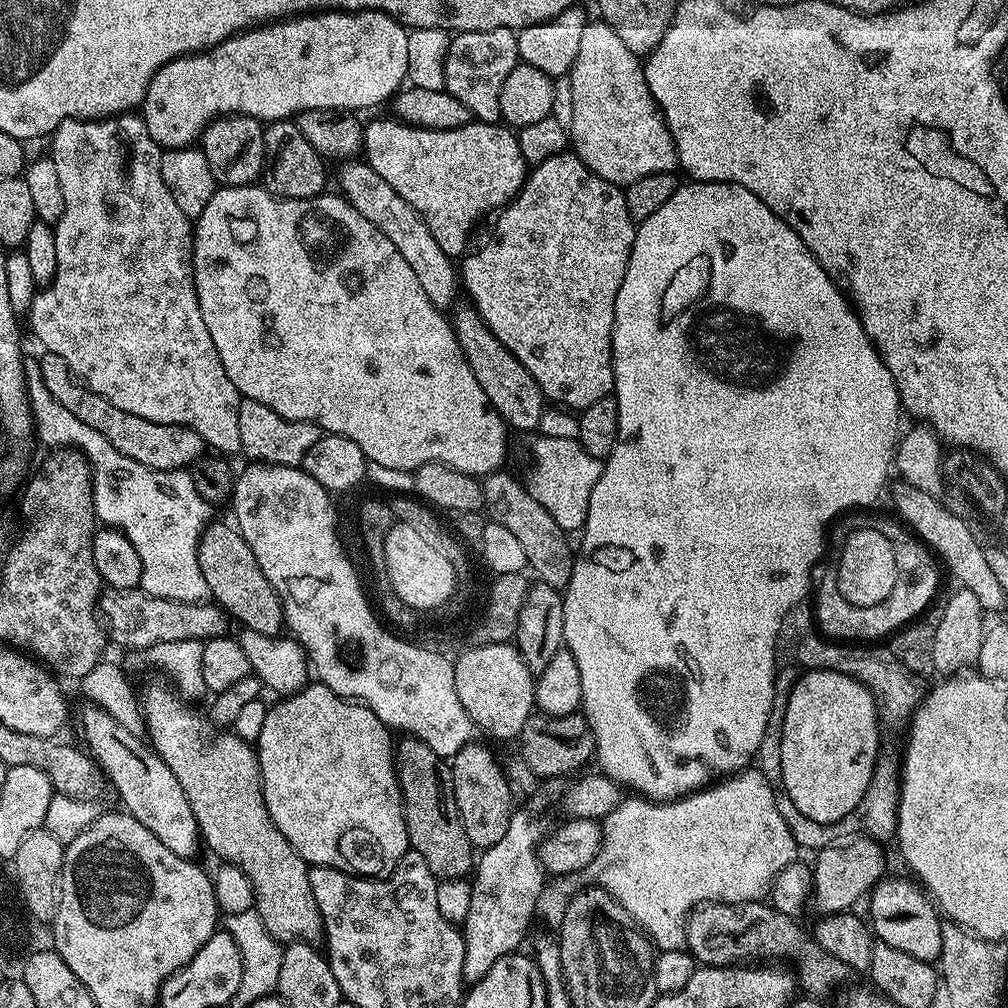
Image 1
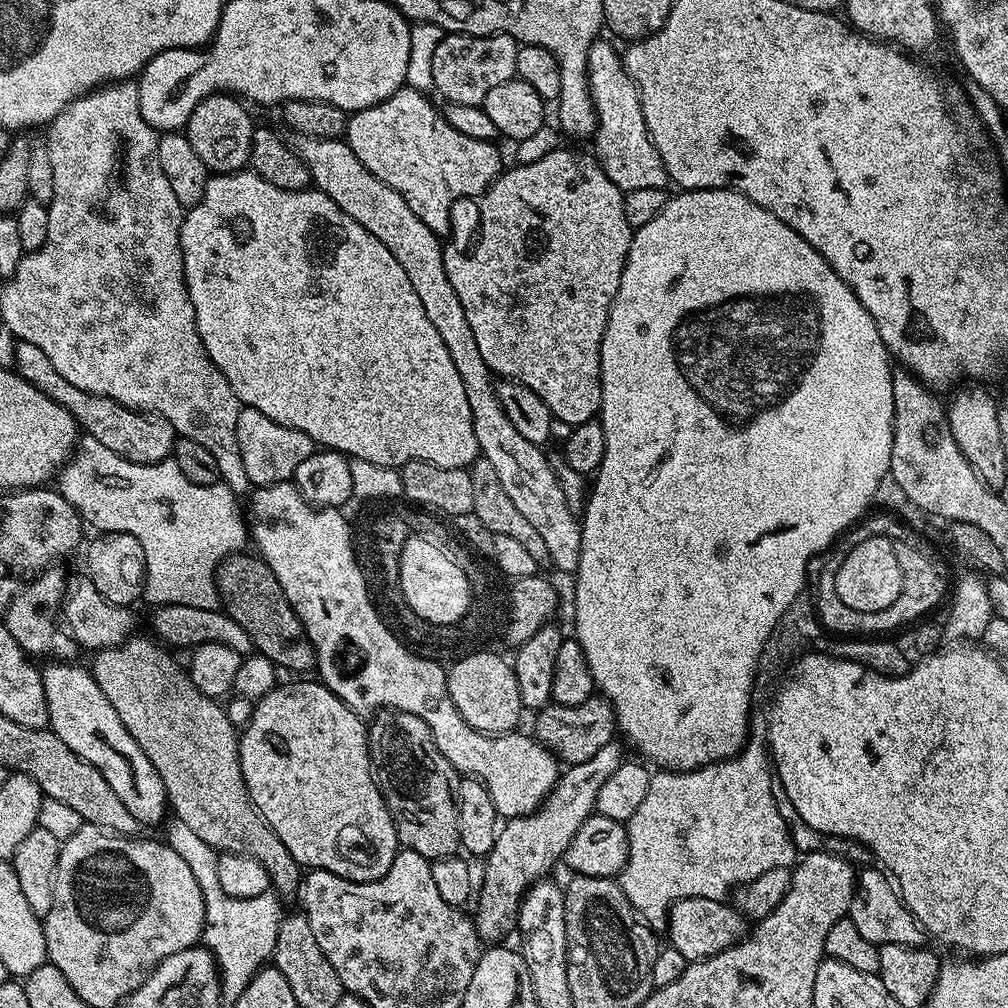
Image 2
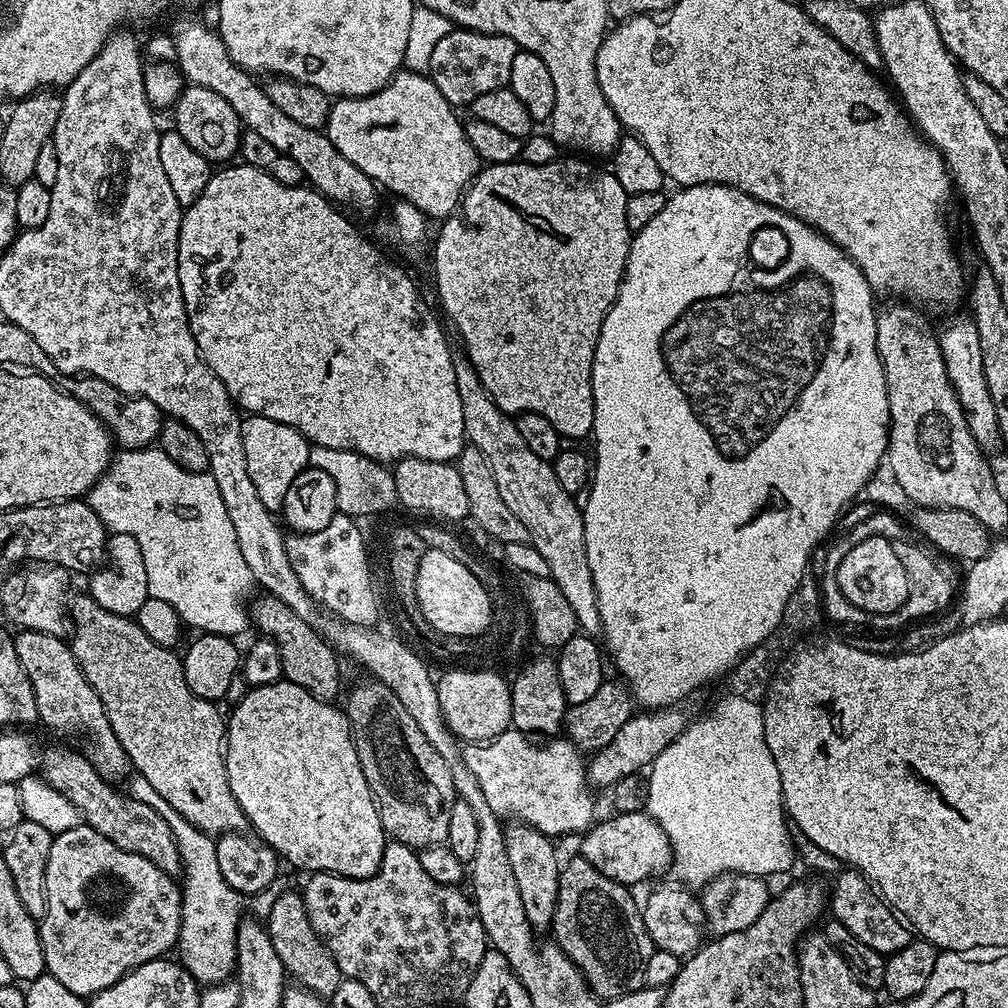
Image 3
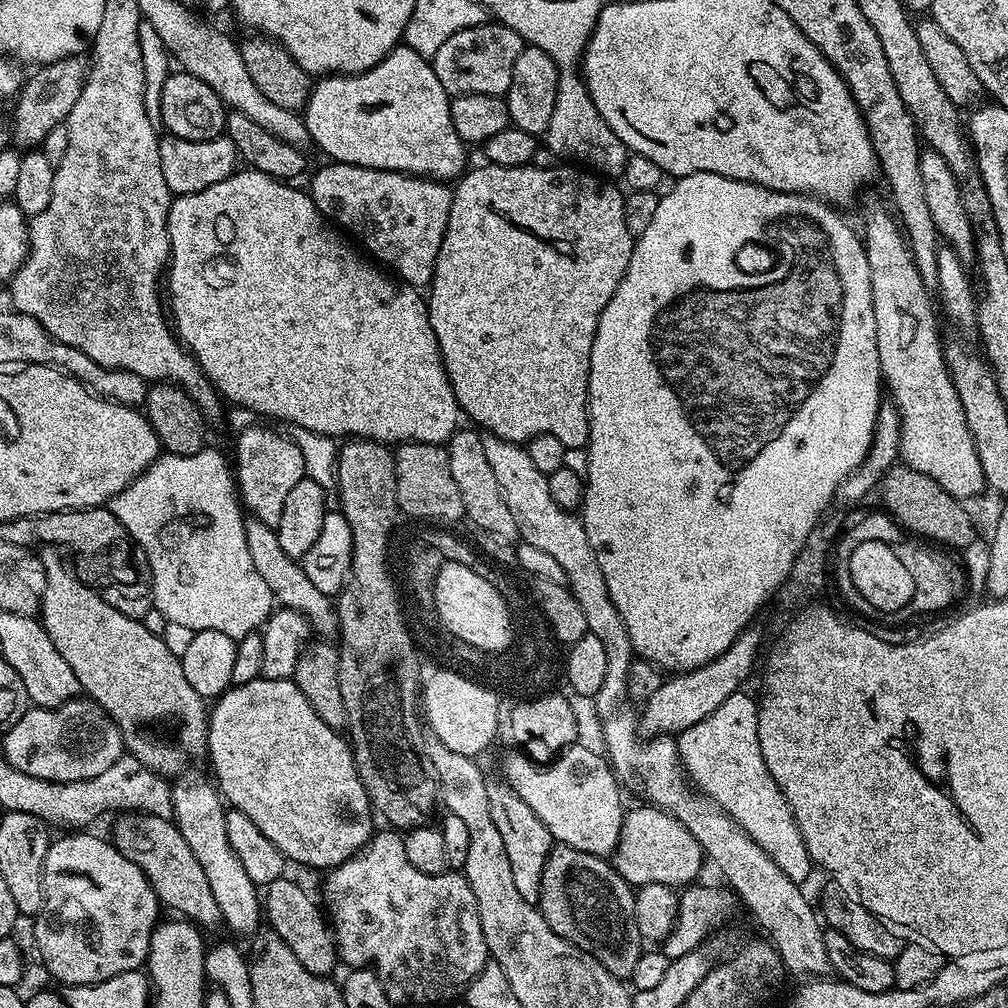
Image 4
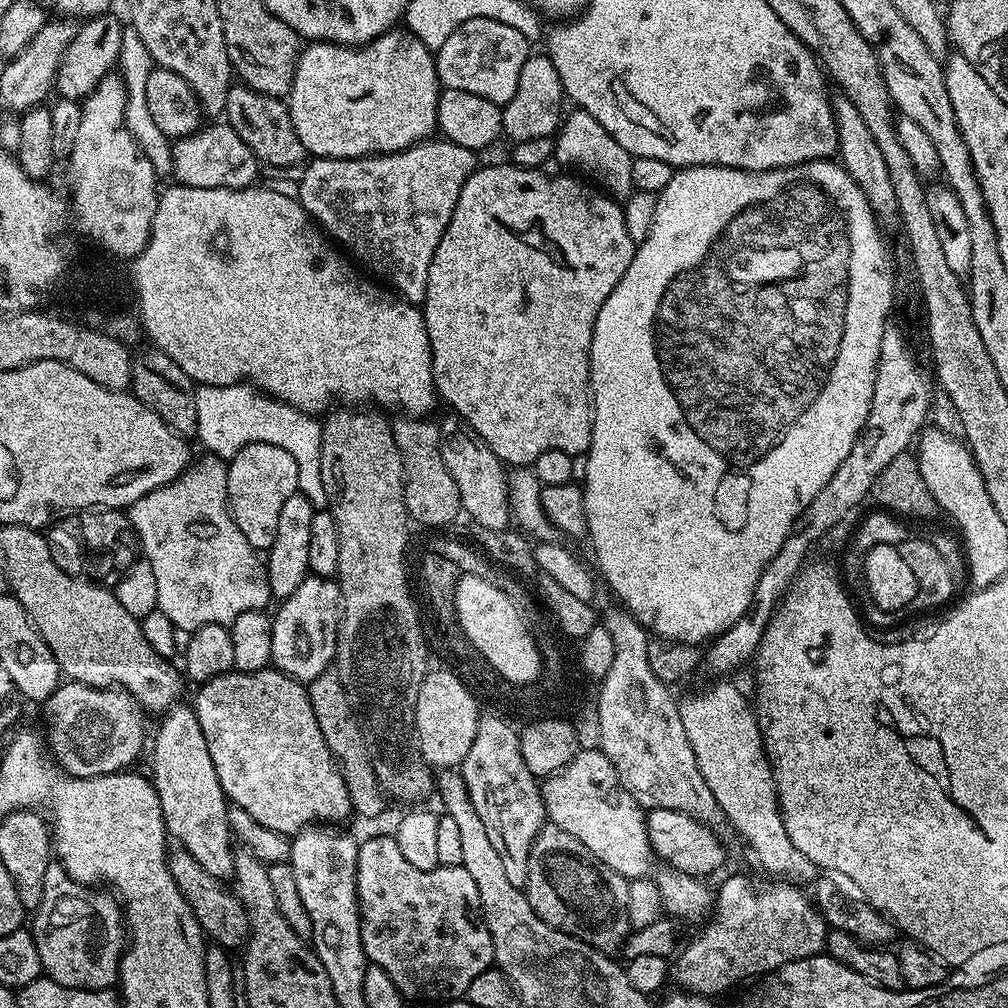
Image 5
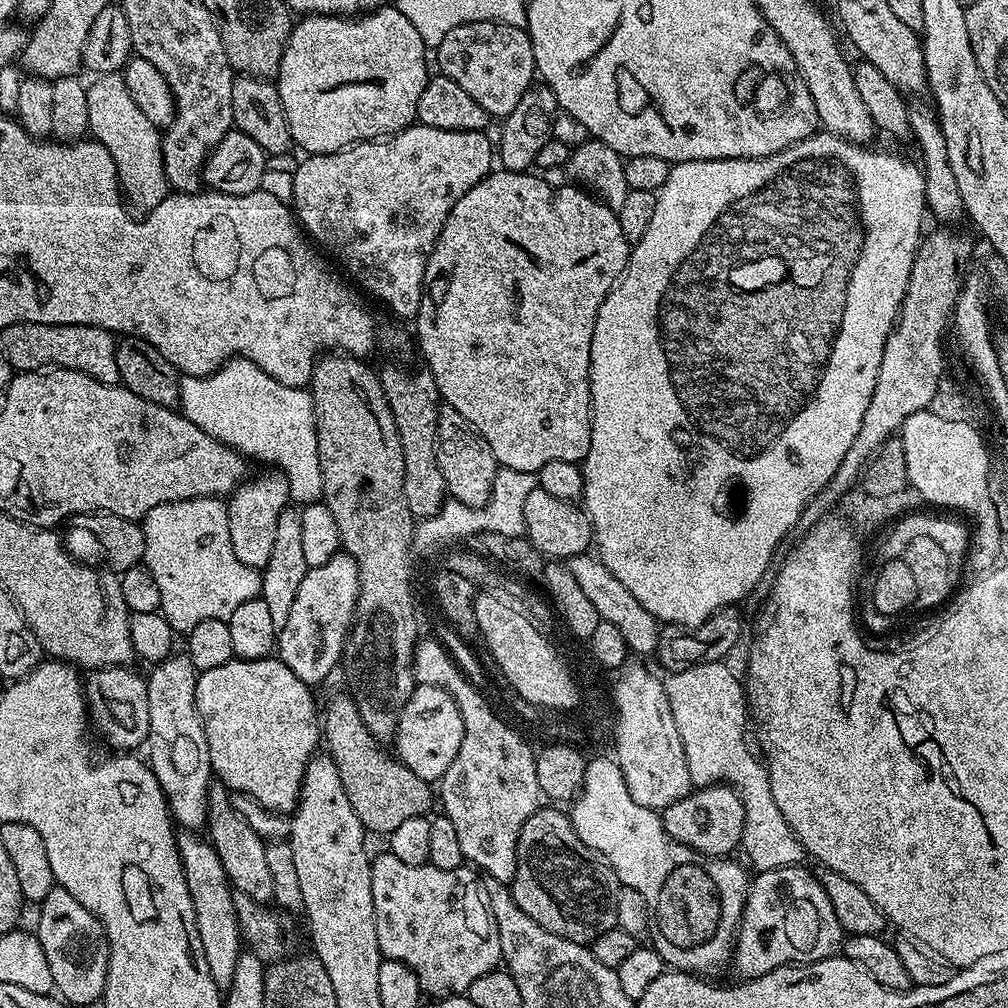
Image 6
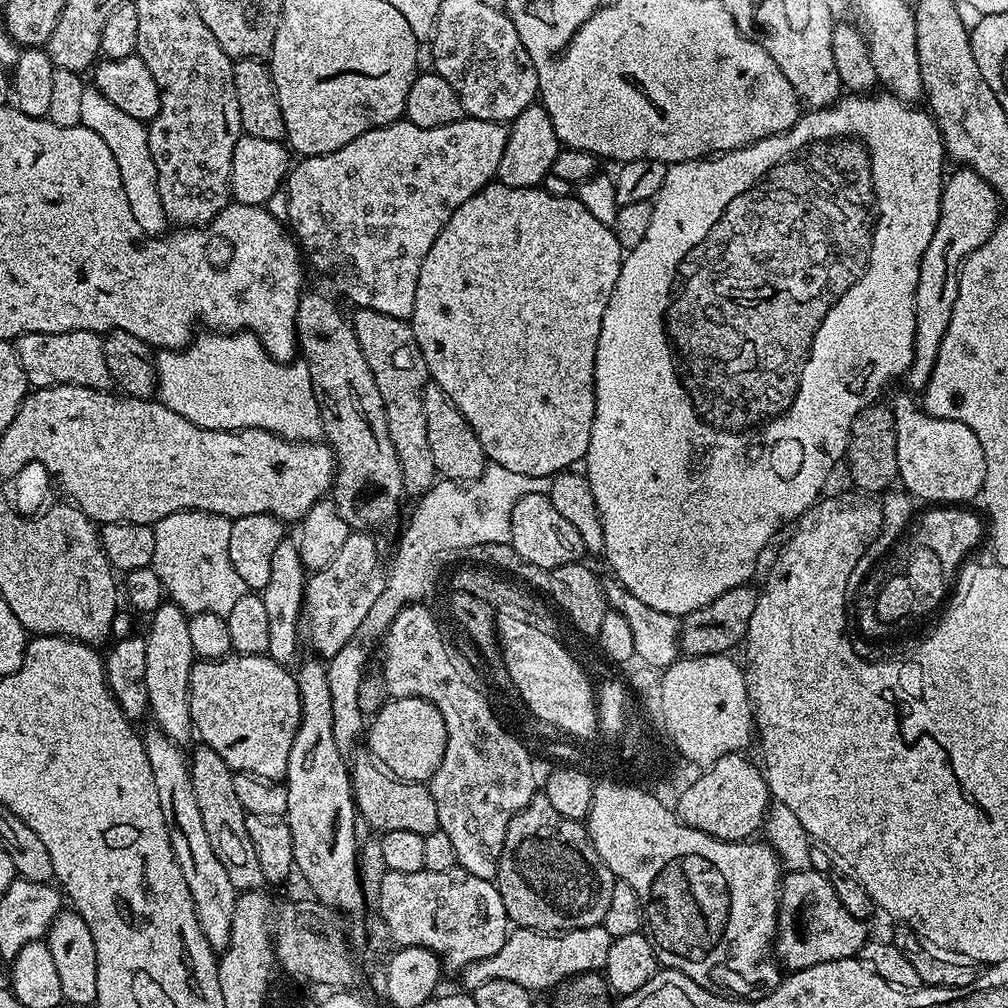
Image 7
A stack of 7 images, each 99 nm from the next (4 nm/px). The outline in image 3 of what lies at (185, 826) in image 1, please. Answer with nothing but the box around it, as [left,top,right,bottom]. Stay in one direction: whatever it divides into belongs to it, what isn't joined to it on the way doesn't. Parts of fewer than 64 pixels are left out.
[14,630,130,782]

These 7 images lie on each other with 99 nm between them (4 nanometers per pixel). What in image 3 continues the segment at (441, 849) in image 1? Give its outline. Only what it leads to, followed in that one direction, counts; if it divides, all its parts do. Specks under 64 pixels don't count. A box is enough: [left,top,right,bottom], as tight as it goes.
[346,679,458,850]

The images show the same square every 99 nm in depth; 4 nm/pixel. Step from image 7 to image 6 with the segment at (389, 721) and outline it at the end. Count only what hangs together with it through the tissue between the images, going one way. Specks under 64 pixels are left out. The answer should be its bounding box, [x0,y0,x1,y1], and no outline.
[395,684,463,782]

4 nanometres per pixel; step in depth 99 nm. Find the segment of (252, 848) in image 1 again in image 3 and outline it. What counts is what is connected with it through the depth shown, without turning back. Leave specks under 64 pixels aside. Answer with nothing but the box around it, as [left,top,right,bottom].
[70,594,249,834]

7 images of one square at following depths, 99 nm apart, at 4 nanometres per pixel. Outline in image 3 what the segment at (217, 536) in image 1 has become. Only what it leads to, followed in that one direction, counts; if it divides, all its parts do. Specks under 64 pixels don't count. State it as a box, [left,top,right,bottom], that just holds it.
[250,594,340,701]

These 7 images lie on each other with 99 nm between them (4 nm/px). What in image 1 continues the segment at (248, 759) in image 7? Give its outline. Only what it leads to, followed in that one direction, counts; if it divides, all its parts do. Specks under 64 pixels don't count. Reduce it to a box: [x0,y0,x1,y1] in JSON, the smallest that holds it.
[254,682,410,878]

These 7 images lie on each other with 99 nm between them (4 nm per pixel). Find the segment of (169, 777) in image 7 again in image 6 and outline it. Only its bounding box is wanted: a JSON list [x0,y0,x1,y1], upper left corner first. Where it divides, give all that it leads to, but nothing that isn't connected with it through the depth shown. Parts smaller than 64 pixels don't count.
[176,831,242,990]

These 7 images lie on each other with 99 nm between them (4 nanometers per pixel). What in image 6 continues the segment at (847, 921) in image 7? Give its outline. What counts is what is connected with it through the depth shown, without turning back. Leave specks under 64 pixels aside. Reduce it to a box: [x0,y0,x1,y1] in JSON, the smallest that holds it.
[734,864,845,978]

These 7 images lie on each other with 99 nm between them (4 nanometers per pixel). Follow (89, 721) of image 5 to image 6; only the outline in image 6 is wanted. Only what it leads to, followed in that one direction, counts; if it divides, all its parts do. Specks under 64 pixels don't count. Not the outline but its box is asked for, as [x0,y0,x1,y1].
[84,667,148,750]

